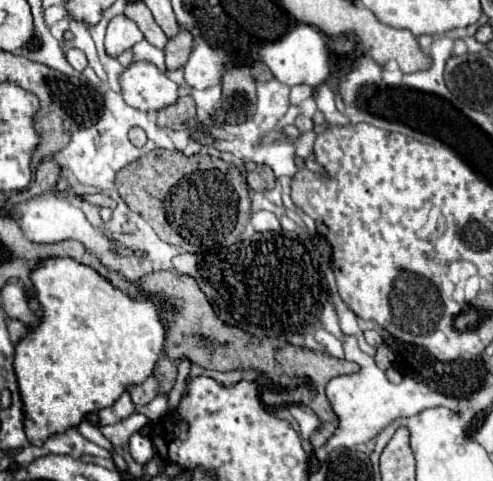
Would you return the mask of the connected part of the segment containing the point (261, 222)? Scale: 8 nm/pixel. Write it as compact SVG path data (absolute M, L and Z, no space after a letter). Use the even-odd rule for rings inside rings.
M258 211L252 213L252 225L256 231L278 231L280 229L280 221L274 213L270 211Z

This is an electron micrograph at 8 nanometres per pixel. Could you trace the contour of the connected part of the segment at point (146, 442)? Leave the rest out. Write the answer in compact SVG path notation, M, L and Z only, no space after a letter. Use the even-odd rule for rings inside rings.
M134 433L134 435L130 437L128 445L130 445L130 455L132 455L132 459L134 459L136 463L140 463L140 465L146 465L146 461L150 461L150 459L156 455L152 441L150 441L148 437L140 435L140 433Z

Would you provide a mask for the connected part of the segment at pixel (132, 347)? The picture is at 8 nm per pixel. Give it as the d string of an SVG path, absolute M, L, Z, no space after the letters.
M70 257L42 259L32 267L30 279L34 283L40 305L40 323L26 327L26 335L14 347L14 373L24 405L24 427L29 443L44 445L52 435L78 427L88 413L98 413L110 407L120 395L144 383L164 351L166 333L160 311L166 309L164 295L148 293L144 297L128 297L112 281L102 277L90 265L82 265Z

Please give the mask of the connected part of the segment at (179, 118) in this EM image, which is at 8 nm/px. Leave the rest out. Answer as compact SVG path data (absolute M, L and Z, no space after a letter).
M192 95L178 97L176 103L172 103L172 105L158 111L158 123L164 125L164 127L184 123L184 121L188 121L192 117L196 117L196 103L194 103Z

